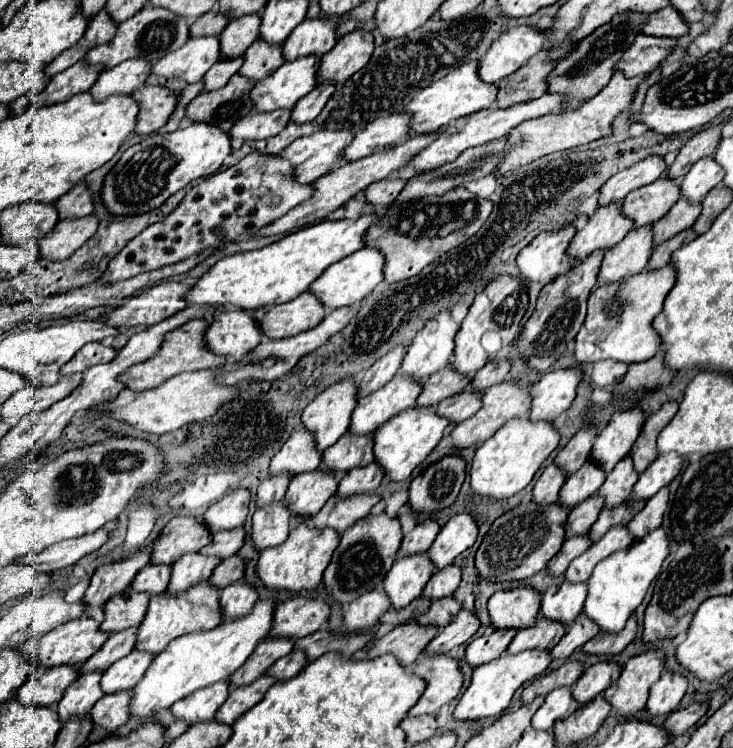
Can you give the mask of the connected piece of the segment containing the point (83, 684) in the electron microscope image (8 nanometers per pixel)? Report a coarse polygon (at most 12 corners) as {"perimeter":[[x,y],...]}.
{"perimeter":[[101,673],[81,675],[57,705],[61,725],[103,697]]}

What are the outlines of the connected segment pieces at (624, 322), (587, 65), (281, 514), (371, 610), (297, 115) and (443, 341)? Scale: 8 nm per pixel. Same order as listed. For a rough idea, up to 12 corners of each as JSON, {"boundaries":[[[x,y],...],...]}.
{"boundaries":[[[665,265],[589,297],[579,365],[659,351],[651,321],[673,289]],[[615,15],[557,63],[549,91],[577,107],[609,83],[647,15]],[[283,501],[257,509],[249,537],[257,551],[283,543],[291,513]],[[381,589],[349,605],[343,617],[347,633],[367,631],[389,609]],[[321,83],[291,109],[293,123],[309,123],[335,91]],[[447,311],[415,335],[399,373],[419,383],[447,367],[459,325]]]}

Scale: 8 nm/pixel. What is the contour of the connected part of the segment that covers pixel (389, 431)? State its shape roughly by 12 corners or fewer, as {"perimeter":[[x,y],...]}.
{"perimeter":[[411,407],[373,437],[375,463],[405,481],[449,421]]}

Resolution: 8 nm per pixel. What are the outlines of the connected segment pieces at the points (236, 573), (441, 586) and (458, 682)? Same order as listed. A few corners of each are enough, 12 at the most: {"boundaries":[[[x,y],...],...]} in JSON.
{"boundaries":[[[237,555],[221,561],[209,577],[217,589],[225,589],[245,571]],[[459,567],[433,573],[423,597],[451,597],[461,581]],[[421,655],[413,671],[427,685],[409,715],[437,713],[463,685],[457,661]]]}

